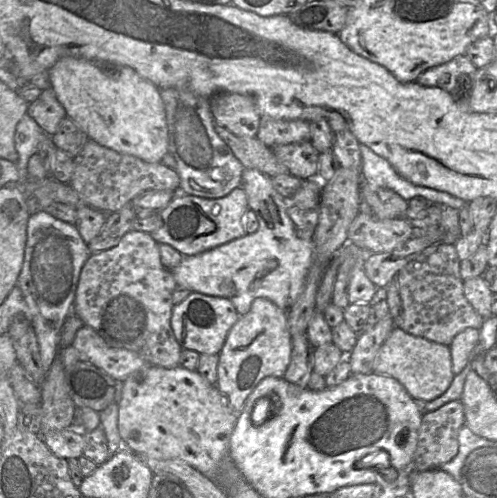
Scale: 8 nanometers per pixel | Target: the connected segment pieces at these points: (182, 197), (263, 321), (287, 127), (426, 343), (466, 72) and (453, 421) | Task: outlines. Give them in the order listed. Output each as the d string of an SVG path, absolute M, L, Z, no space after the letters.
M242 186L221 198L204 198L177 191L168 205L159 211L161 226L150 234L158 244L169 244L184 256L195 255L247 234L244 216L248 209L247 194Z
M258 297L252 302L250 311L240 315L228 332L219 353L216 387L239 414L248 396L265 377L284 377L291 361L291 352L292 336L287 311L267 298Z
M261 118L257 138L269 148L311 141L310 122L306 120L276 120Z
M399 327L393 328L381 346L372 370L370 374L384 374L396 379L419 403L426 403L442 395L454 377L449 346L414 336Z
M463 54L424 71L418 76L416 83L425 87L441 88L456 100L465 100L476 71L477 68Z
M461 400L450 401L424 413L413 455L412 470L423 472L439 469L458 452L458 432L465 422Z

